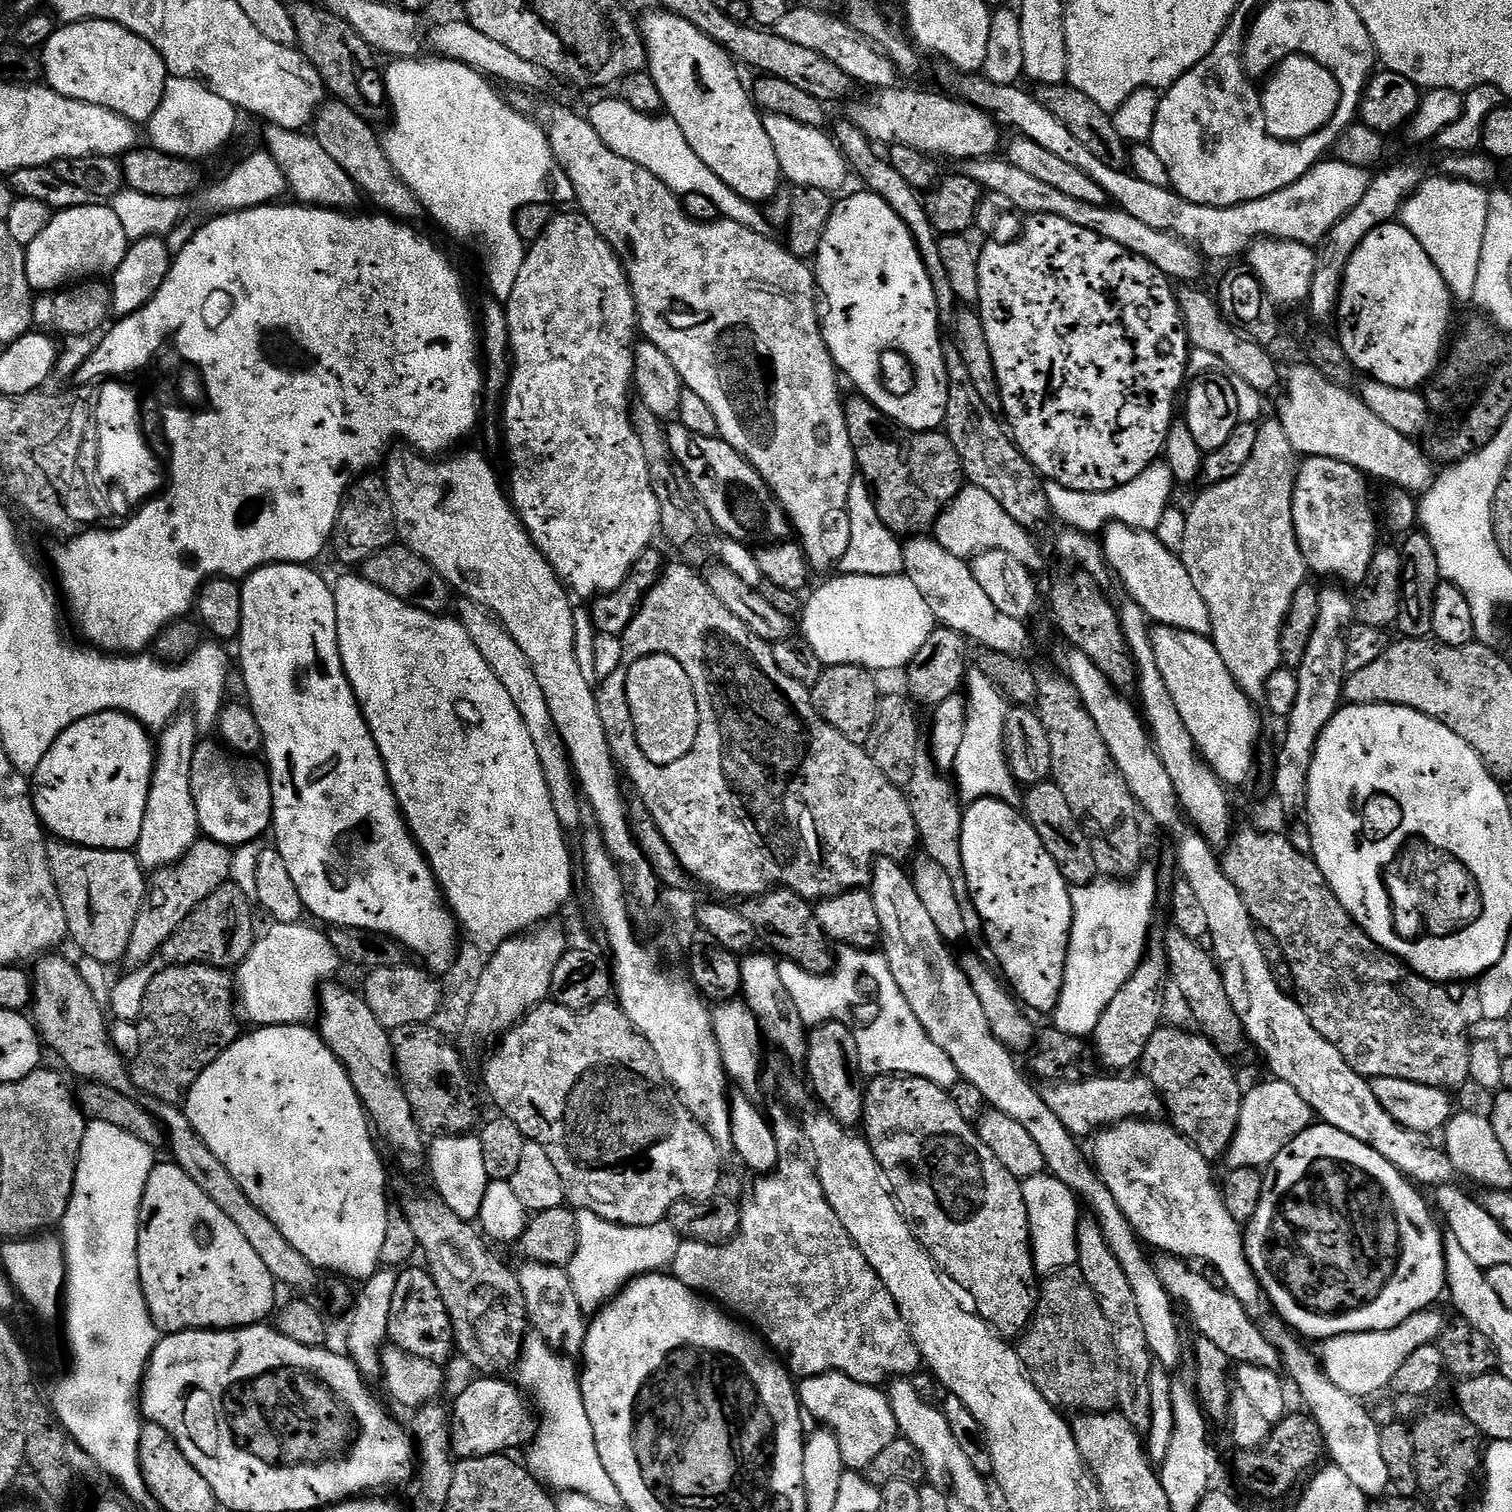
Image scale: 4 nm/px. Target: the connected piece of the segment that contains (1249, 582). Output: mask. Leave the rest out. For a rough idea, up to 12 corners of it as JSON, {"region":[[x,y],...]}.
{"region":[[1279,419],[1187,509],[1178,554],[1252,702],[1309,575]]}

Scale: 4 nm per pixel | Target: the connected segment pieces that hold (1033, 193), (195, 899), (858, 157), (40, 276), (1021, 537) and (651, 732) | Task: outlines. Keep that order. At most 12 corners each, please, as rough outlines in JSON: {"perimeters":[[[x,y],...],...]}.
{"perimeters":[[[1006,158],[963,165],[1023,214],[1049,212],[1146,258],[1173,281],[1204,268],[1173,232],[1115,206],[1081,202]],[[197,838],[147,877],[123,958],[146,966],[218,886],[233,849]],[[846,118],[834,131],[861,185],[906,226],[930,274],[941,325],[958,301],[921,193]],[[107,203],[57,211],[26,245],[33,293],[111,277],[129,243]],[[965,486],[934,525],[958,558],[1006,550],[1029,570],[1040,548],[998,498]],[[670,655],[627,667],[636,741],[670,765],[693,748],[700,706]]]}

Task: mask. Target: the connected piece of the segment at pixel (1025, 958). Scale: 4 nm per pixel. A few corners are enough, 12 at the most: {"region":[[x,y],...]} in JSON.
{"region":[[1005,800],[963,809],[986,944],[1025,1009],[1055,1013],[1072,888]]}

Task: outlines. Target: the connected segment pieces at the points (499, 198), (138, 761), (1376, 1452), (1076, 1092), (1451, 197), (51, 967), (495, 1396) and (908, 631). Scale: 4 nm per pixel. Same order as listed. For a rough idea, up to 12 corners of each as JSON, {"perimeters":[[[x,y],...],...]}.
{"perimeters":[[[457,60],[384,72],[384,153],[480,239],[507,302],[516,212],[576,199],[544,129]],[[125,712],[74,722],[34,773],[55,839],[135,849],[155,763]],[[1283,1323],[1267,1325],[1326,1456],[1369,1498],[1390,1488],[1381,1425]],[[1143,1074],[1053,1080],[1039,1094],[1077,1138],[1160,1118]],[[1437,174],[1401,205],[1457,301],[1474,294],[1481,185]],[[60,954],[34,964],[30,1016],[69,1073],[133,1095],[106,1008]],[[488,1374],[451,1401],[452,1454],[498,1456],[536,1434],[529,1397]],[[836,574],[802,604],[826,666],[890,664],[938,626],[907,576]]]}

